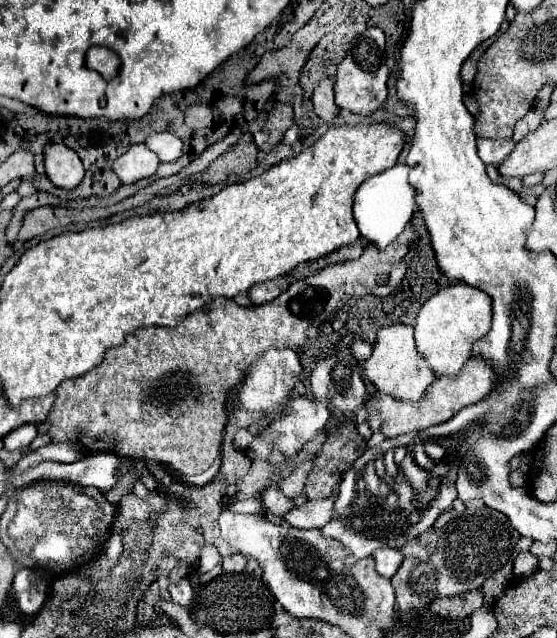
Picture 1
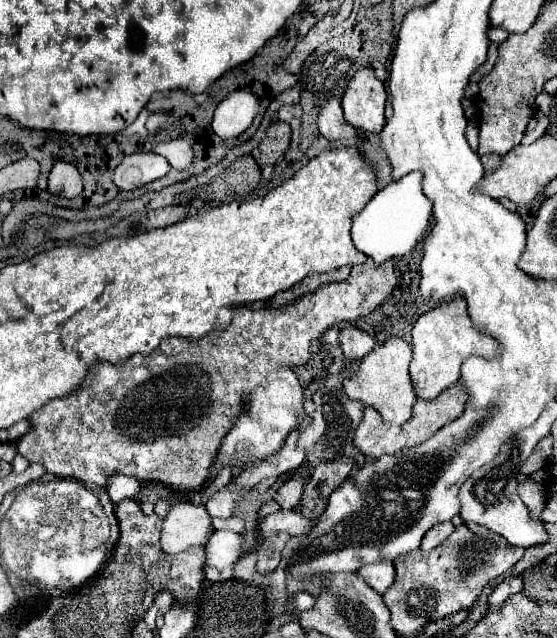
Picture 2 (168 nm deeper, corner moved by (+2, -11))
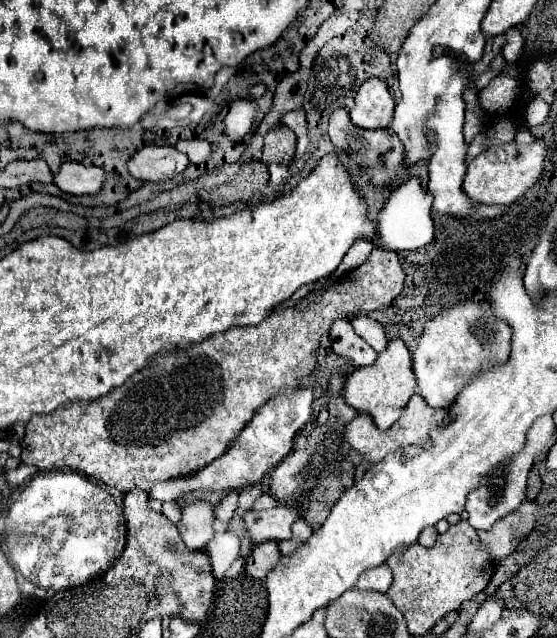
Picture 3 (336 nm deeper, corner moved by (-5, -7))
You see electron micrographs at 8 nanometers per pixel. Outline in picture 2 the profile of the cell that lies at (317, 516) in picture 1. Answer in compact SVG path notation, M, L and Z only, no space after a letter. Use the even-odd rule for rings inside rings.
M285 509L267 515L259 525L263 537L273 537L279 531L285 531L289 535L305 535L311 529L313 529L313 521L305 519L295 511L285 511Z

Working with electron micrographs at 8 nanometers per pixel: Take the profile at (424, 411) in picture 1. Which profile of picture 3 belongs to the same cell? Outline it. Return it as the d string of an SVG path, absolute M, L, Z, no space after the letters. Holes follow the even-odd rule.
M412 395L410 401L408 401L408 405L404 407L404 411L402 411L402 415L400 415L400 419L398 419L390 429L378 431L378 429L374 427L372 419L370 419L368 415L360 413L360 415L356 415L356 417L352 419L352 423L348 423L344 435L346 435L346 441L352 445L352 449L358 451L358 453L364 457L364 461L368 461L368 463L378 463L378 461L382 461L382 459L386 457L386 453L398 451L398 449L404 449L404 447L410 447L410 445L416 445L416 447L422 447L422 449L432 447L430 431L432 431L434 427L444 425L444 423L446 423L446 421L444 421L446 417L448 417L448 409L432 409L420 395Z

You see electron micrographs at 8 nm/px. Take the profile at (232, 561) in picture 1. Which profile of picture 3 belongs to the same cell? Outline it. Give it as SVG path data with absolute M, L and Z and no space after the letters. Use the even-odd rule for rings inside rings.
M276 541L260 543L252 549L250 557L246 559L246 571L254 579L266 579L268 571L276 567L278 559L280 559L280 547Z

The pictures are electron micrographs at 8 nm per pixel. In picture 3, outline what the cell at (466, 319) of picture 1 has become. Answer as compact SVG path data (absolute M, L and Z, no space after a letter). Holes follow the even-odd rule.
M460 303L460 305L454 305L446 311L442 311L438 317L430 319L424 325L422 337L420 337L420 341L416 345L416 353L414 353L414 375L418 379L418 391L424 397L424 401L430 407L444 407L444 409L450 407L456 401L458 391L466 383L470 383L470 379L480 375L486 367L508 361L510 339L512 339L512 329L502 319L494 317L494 311L488 303Z

